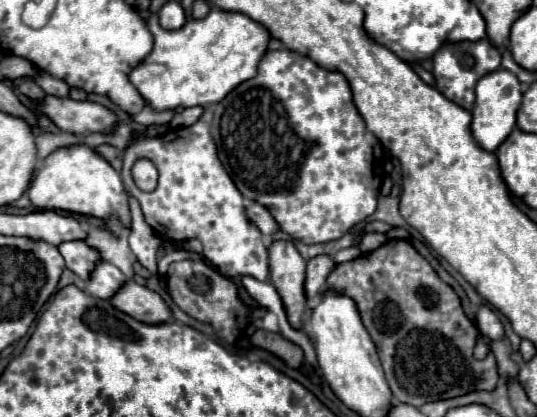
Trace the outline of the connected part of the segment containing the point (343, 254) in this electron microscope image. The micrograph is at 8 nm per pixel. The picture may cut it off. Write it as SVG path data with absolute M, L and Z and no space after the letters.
M349 246L349 248L343 248L335 254L335 262L341 264L341 262L349 262L349 260L355 260L361 256L361 250L357 246Z

